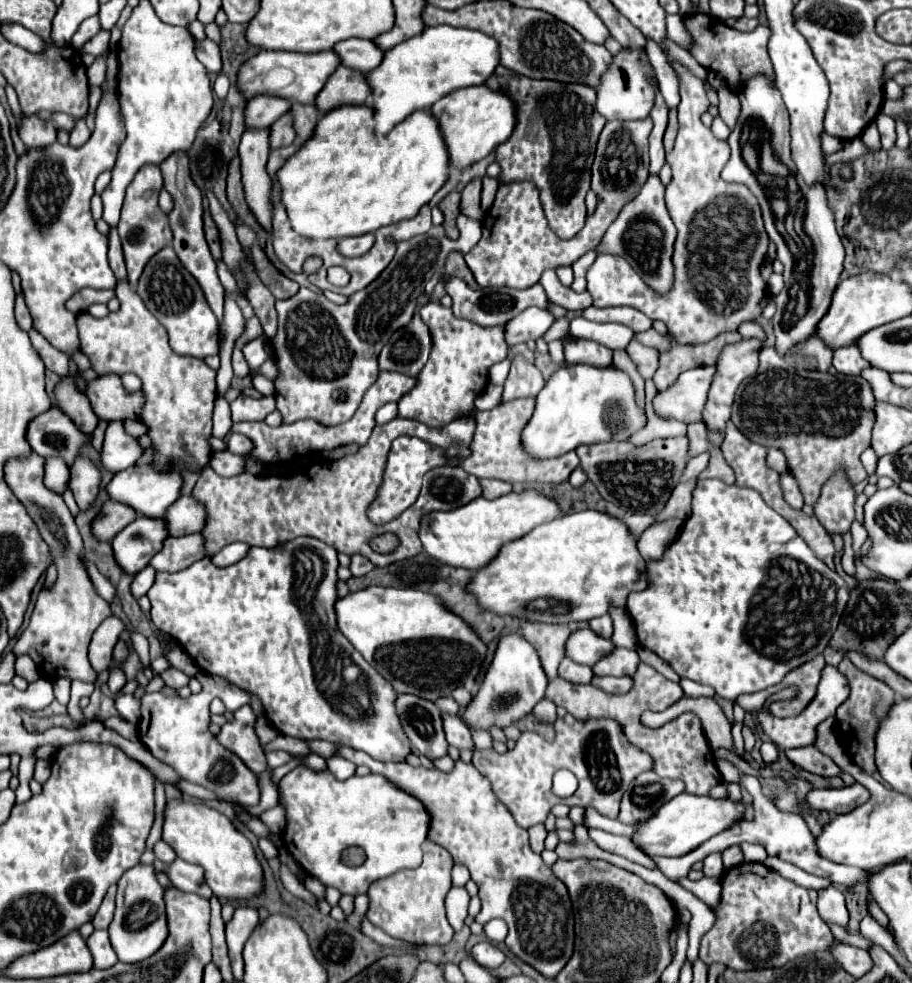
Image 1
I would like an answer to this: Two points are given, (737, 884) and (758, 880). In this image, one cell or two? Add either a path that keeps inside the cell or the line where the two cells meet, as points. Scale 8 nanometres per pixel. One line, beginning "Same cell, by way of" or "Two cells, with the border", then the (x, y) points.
Same cell, by way of (738, 883)

